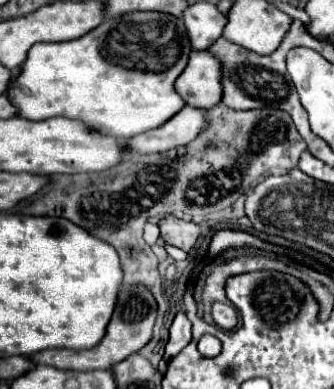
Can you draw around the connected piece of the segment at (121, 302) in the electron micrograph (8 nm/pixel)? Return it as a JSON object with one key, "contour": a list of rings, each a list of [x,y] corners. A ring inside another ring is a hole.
{"contour":[[[124,285],[118,293],[116,309],[110,317],[110,323],[106,327],[104,339],[88,351],[72,351],[72,349],[46,349],[42,353],[32,355],[30,359],[34,363],[52,365],[58,369],[72,369],[72,371],[96,371],[96,369],[112,369],[116,363],[126,359],[128,355],[140,351],[150,339],[152,339],[152,327],[156,323],[158,305],[152,297],[150,289],[146,285]]]}

